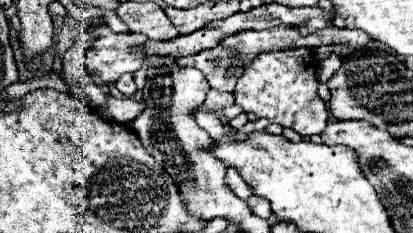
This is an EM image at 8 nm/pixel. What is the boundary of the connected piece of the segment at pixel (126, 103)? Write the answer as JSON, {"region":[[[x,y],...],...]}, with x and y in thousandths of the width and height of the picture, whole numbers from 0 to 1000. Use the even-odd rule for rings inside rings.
{"region":[[[266,412],[262,464],[257,464],[257,481],[266,489],[266,506],[271,506],[271,515],[286,515],[286,524],[295,524],[295,532],[334,506],[349,472],[354,472],[349,438],[329,438],[329,429],[320,429],[320,421],[295,421],[295,429],[286,429],[286,421],[276,421],[276,412]]]}

